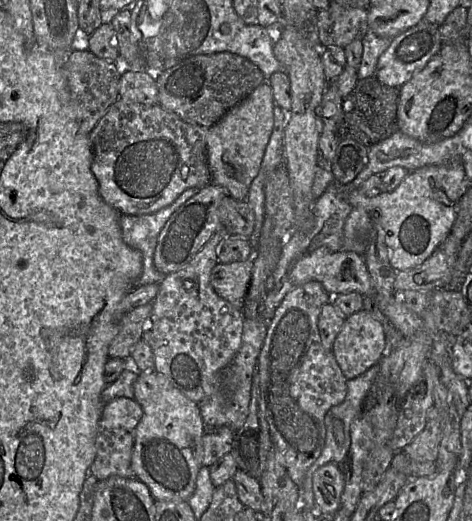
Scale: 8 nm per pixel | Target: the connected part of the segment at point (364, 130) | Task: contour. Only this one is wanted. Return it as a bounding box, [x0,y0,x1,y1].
[336,77,399,147]

